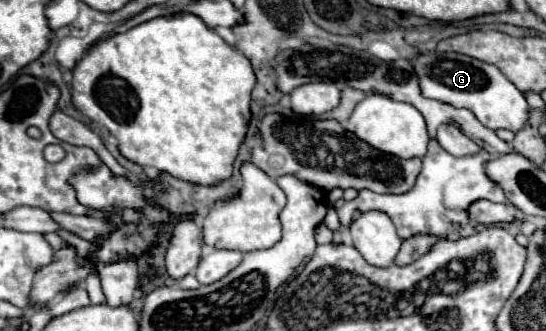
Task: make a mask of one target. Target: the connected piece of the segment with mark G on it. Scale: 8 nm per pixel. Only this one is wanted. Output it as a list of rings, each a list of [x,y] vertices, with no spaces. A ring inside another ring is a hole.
[[[419,53],[413,61],[415,75],[419,79],[419,87],[423,97],[435,99],[453,107],[469,109],[487,129],[509,129],[519,131],[529,117],[529,105],[519,89],[495,67],[489,63],[483,63],[475,57],[461,55],[461,53]],[[483,75],[485,75],[485,87],[483,87]]]

